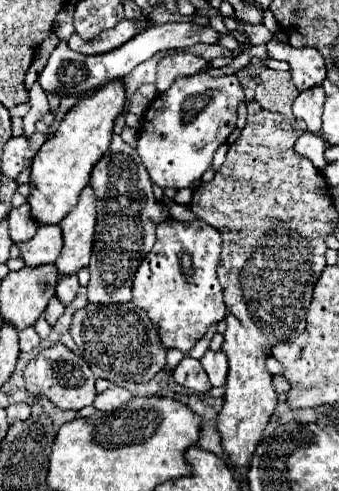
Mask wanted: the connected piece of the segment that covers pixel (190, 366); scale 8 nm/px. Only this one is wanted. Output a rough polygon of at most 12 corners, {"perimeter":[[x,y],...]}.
{"perimeter":[[184,358],[172,372],[180,386],[208,394],[200,360]]}

